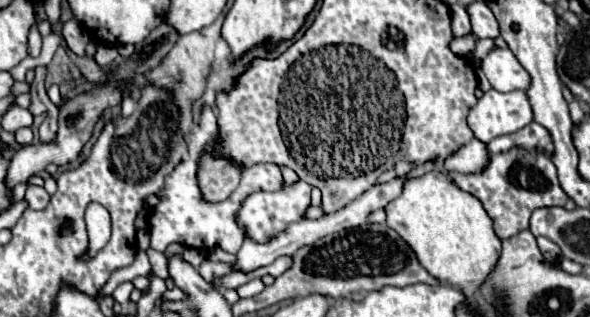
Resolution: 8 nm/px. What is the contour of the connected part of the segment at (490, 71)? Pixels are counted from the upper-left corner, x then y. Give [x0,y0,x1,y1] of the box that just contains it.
[482,48,530,92]

